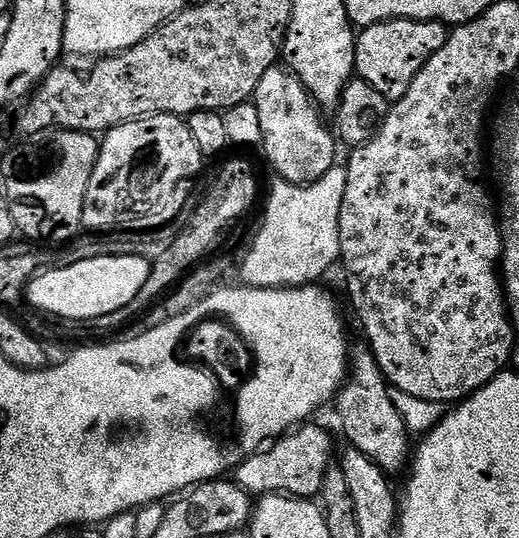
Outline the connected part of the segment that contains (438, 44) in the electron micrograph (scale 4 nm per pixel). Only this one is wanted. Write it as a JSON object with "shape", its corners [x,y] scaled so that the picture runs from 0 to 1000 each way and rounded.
{"shape":[[[740,37],[694,54],[684,67],[680,125],[686,139],[699,152],[707,152],[707,160],[730,167],[730,175],[738,175],[738,182],[753,190],[776,182],[776,175],[792,167],[792,152],[800,152],[800,138],[807,138],[807,130],[815,130],[815,123],[823,123],[823,115],[830,115],[830,108],[846,100],[846,93],[854,93],[865,63],[867,54],[842,37]]]}

